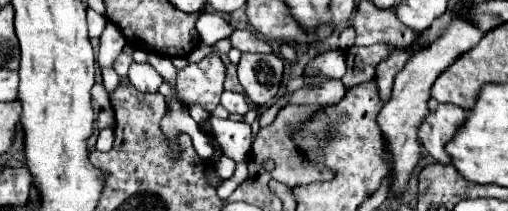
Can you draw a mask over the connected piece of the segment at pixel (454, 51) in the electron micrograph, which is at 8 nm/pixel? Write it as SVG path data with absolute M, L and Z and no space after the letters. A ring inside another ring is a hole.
M456 16L452 18L452 22L448 24L448 28L442 32L442 36L438 36L432 44L424 46L422 50L418 50L408 64L404 66L404 70L400 70L396 74L394 80L394 90L392 90L392 98L384 104L380 116L378 116L378 124L382 128L382 134L386 138L388 144L388 152L392 154L392 188L394 192L402 192L408 184L408 178L414 170L414 166L418 164L420 158L420 142L418 142L418 126L422 122L422 118L426 118L428 112L428 100L430 100L430 88L436 82L436 78L462 54L466 54L468 50L472 50L480 38L484 34L472 24L468 22L464 16Z

